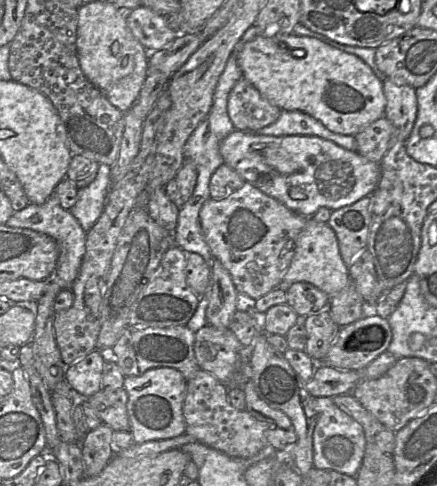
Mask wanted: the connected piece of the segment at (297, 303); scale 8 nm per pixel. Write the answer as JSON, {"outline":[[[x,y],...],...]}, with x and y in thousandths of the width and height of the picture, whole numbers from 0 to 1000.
{"outline":[[[675,580],[654,593],[657,626],[684,648],[748,636],[757,609],[707,580]]]}

